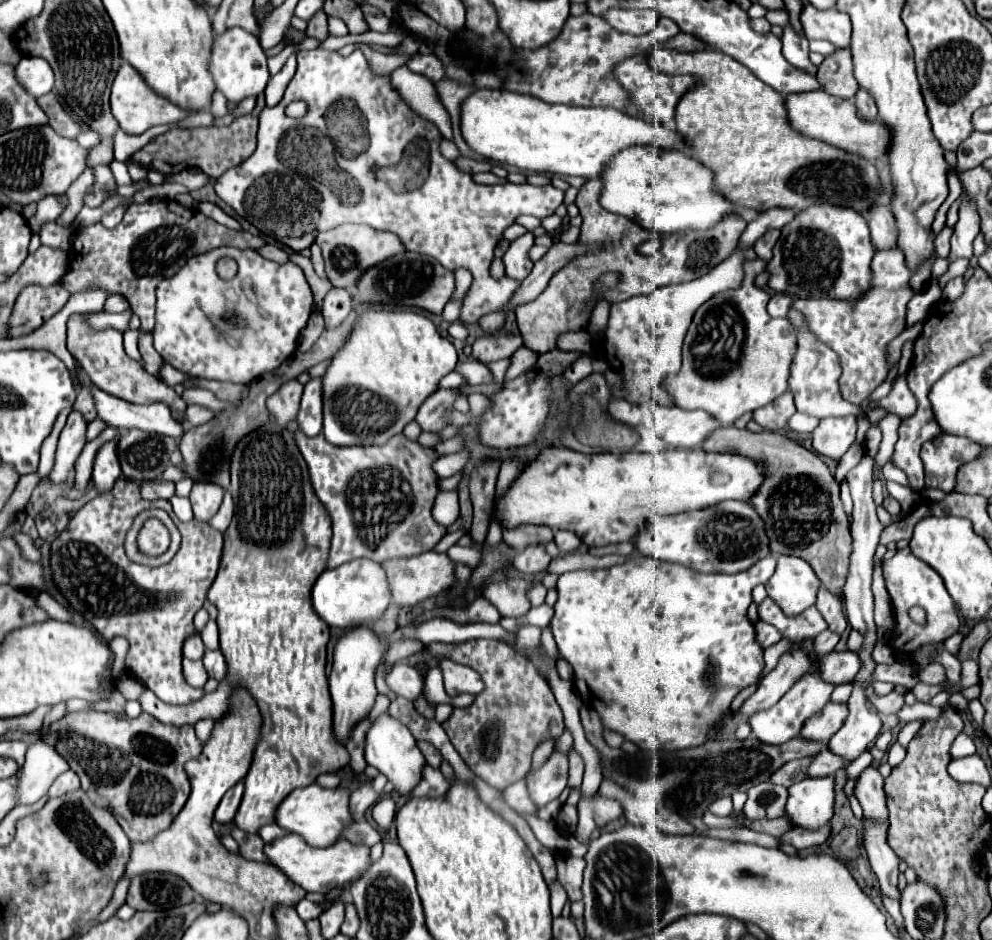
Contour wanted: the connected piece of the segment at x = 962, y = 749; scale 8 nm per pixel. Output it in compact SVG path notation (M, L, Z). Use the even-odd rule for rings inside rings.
M961 733L957 736L951 746L950 754L952 759L963 758L972 755L972 750L968 748L968 744L966 744L966 740L964 740L964 734Z

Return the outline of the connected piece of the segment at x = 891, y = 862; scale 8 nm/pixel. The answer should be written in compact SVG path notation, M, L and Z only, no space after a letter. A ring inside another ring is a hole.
M863 821L865 823L865 849L869 853L871 867L881 883L881 893L891 899L899 899L901 891L897 887L897 875L899 875L899 859L887 845L885 833L887 829L879 821Z

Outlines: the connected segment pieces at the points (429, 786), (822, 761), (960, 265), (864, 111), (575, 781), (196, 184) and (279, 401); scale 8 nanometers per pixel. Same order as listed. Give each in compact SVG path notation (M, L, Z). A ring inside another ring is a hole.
M429 765L423 769L423 779L419 787L415 787L415 797L443 797L449 791L449 783L439 769L431 769Z
M823 749L813 757L813 763L809 765L809 777L833 775L839 769L845 769L849 763L851 763L849 759L839 759L839 755L831 753L829 749Z
M959 258L953 262L950 262L948 271L942 275L939 279L939 285L944 288L946 283L956 276L963 276L969 267L969 261L965 258Z
M863 89L857 91L855 107L859 109L859 117L861 117L863 121L875 121L875 119L877 119L877 105L875 105L873 97L871 97L867 91L863 91Z
M575 749L569 753L569 789L579 789L583 781L583 759L575 753Z
M181 171L179 175L165 177L163 183L181 183L189 191L193 191L193 189L199 189L199 187L203 187L207 183L207 175L205 173L187 173L187 171Z
M291 379L283 383L283 387L275 391L275 395L267 399L267 409L277 417L279 425L287 425L291 419L295 419L299 411L301 393L303 393L303 385L297 379Z

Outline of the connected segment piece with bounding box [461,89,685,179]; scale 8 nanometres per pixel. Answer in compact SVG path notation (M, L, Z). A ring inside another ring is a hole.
M477 89L467 97L461 111L461 135L481 157L521 171L549 175L579 175L593 179L601 175L611 157L629 145L659 145L685 149L681 135L665 131L653 121L623 115L611 107L549 105L531 95L505 89Z

